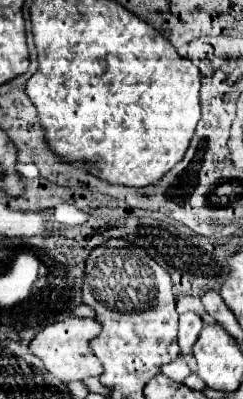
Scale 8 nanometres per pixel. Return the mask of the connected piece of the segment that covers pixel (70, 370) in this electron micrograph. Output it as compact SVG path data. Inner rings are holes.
M67 318L65 322L51 324L43 328L37 338L31 342L31 350L37 358L43 360L45 368L59 380L63 382L73 382L73 380L85 380L89 376L101 376L103 368L101 362L95 358L89 342L91 338L99 336L99 322L97 320L87 320L87 318Z

